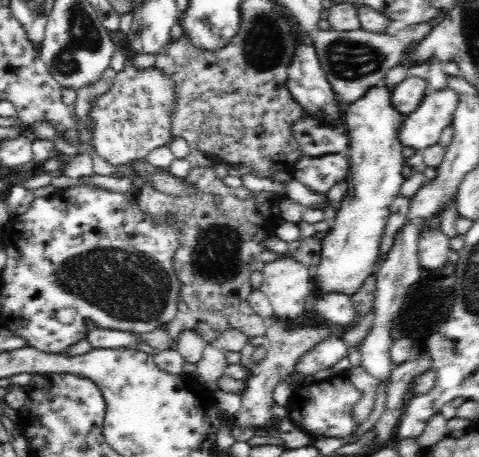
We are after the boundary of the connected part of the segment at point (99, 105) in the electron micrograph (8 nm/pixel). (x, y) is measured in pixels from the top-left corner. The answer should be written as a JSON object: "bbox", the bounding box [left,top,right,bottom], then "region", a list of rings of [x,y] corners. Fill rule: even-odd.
{"bbox":[89,57,177,168],"region":[[[126,57],[125,67],[117,73],[112,88],[106,94],[97,97],[93,107],[89,109],[89,116],[93,122],[93,129],[90,132],[97,155],[116,168],[127,163],[131,164],[137,159],[143,159],[150,151],[158,147],[169,145],[174,136],[171,131],[170,109],[173,107],[177,93],[175,93],[172,79],[154,66],[136,70],[132,62],[133,57]]]}

